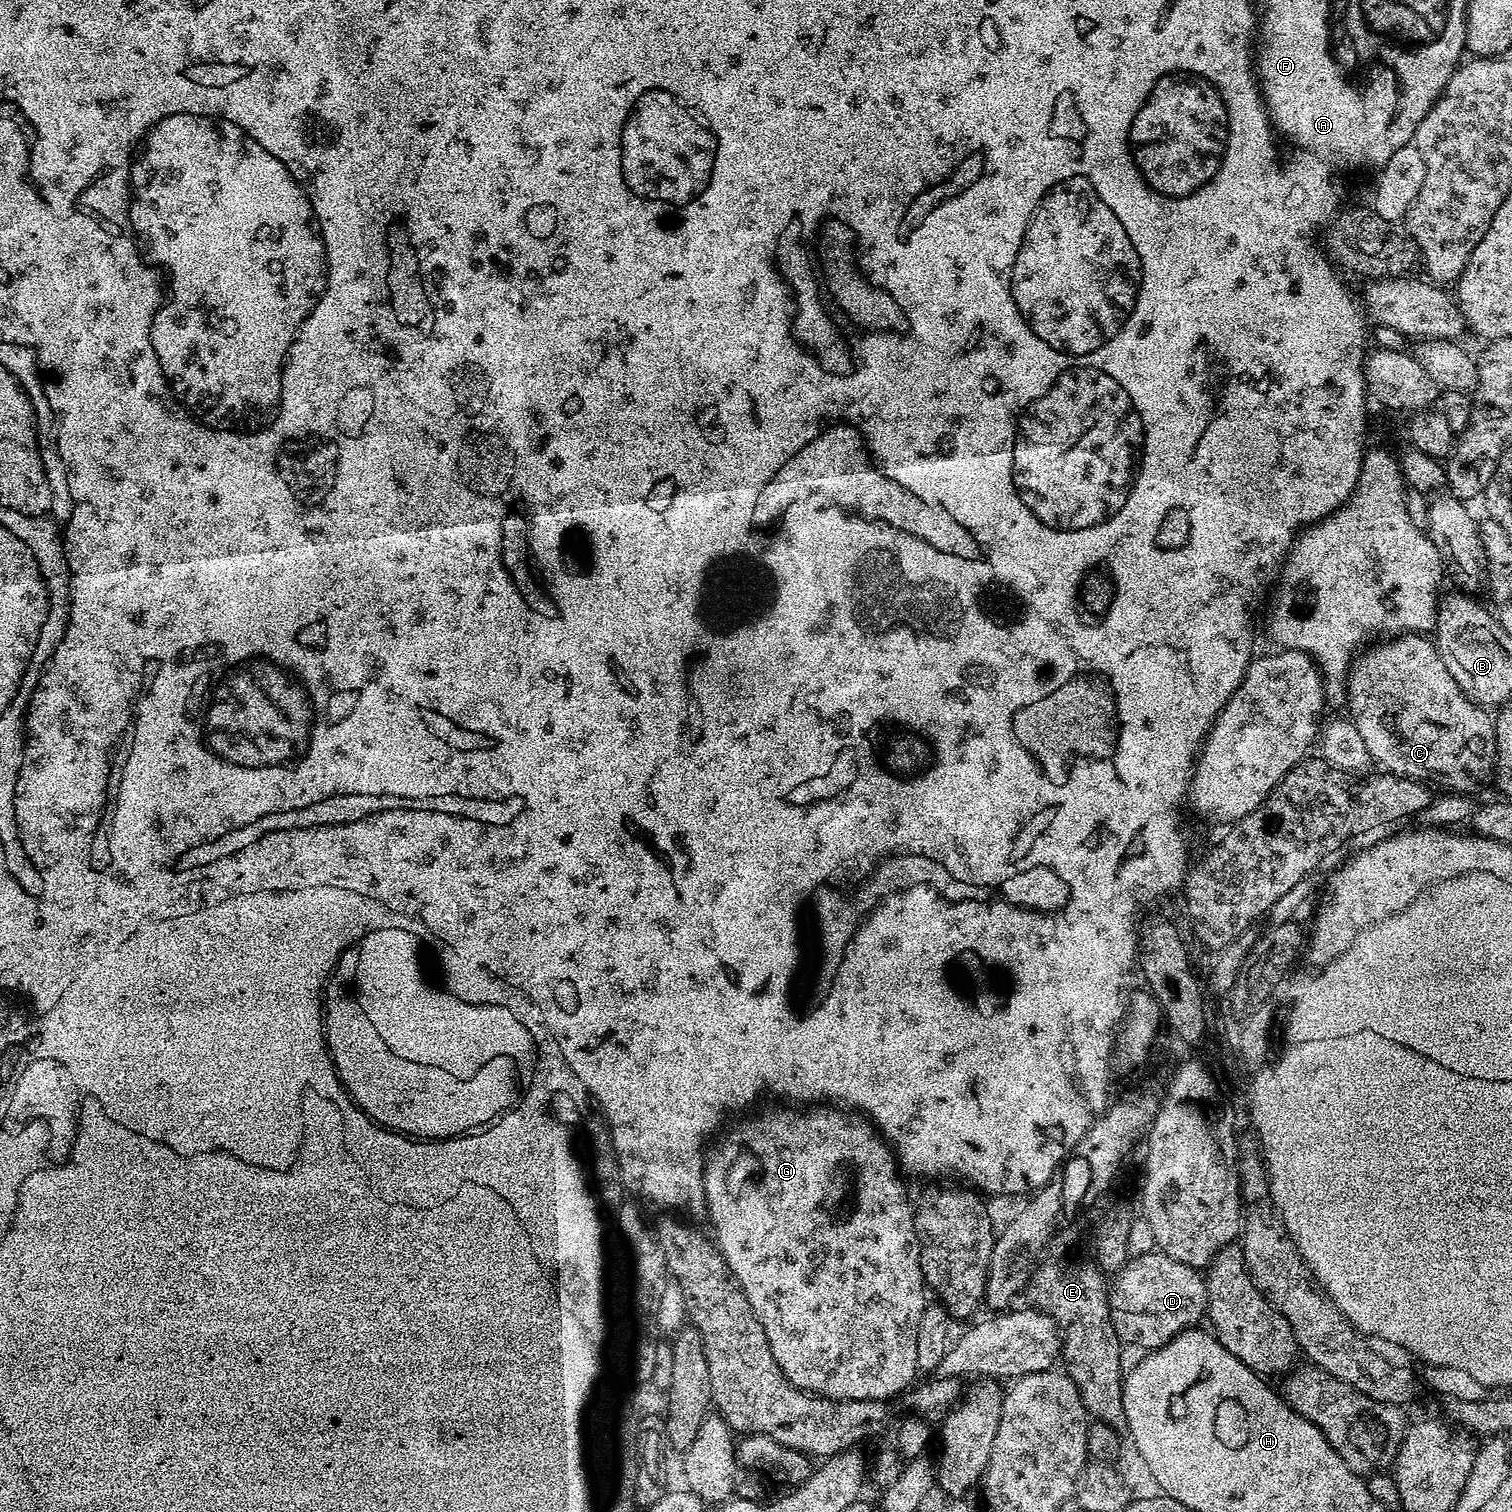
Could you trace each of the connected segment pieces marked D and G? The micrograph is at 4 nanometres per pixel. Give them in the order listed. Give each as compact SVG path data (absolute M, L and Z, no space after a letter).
M1159 1250L1129 1257L1120 1268L1120 1294L1112 1298L1112 1312L1118 1332L1140 1344L1160 1344L1182 1324L1195 1327L1207 1311L1203 1275Z
M796 1106L780 1107L784 1108L760 1112L734 1125L712 1149L707 1149L702 1160L702 1192L704 1188L704 1204L708 1207L708 1220L712 1223L710 1239L728 1267L728 1275L744 1296L748 1310L764 1336L764 1343L780 1367L780 1373L793 1388L823 1396L825 1400L887 1401L888 1396L898 1395L908 1383L913 1383L910 1356L907 1351L904 1353L904 1332L906 1336L914 1313L921 1307L920 1295L926 1292L920 1254L912 1230L914 1208L910 1200L908 1204L908 1192L900 1181L901 1169L888 1141L863 1115L848 1110L839 1112L836 1106L808 1106L805 1112L799 1112Z

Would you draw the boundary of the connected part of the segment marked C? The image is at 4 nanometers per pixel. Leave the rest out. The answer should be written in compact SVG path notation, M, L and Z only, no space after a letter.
M1401 634L1376 643L1365 647L1353 659L1346 677L1346 705L1352 711L1350 719L1362 742L1366 742L1366 750L1370 750L1373 761L1393 776L1441 784L1449 793L1472 794L1487 780L1489 783L1496 767L1493 717L1487 716L1484 713L1487 711L1477 706L1460 689L1458 682L1454 682L1454 674L1446 670L1446 662L1442 662L1435 643L1424 634Z

